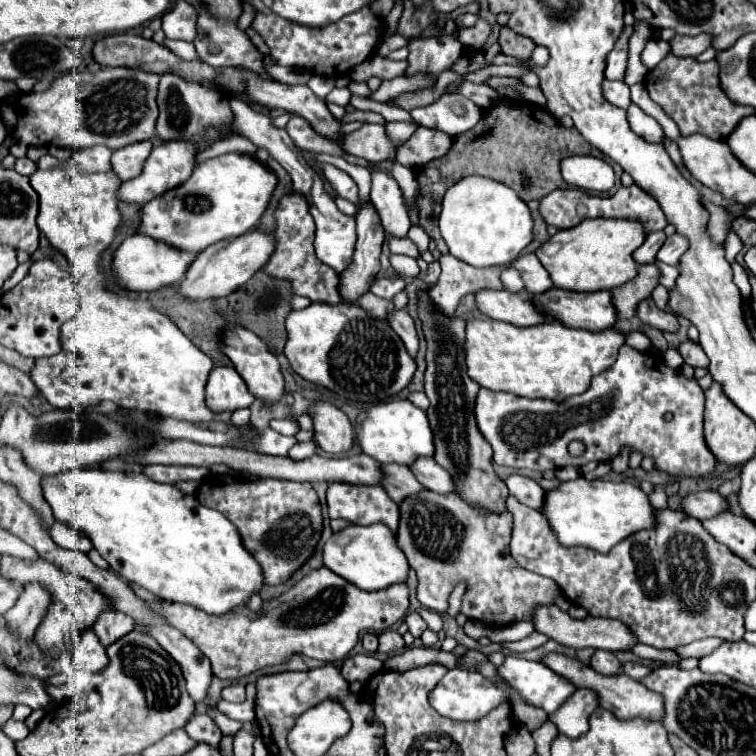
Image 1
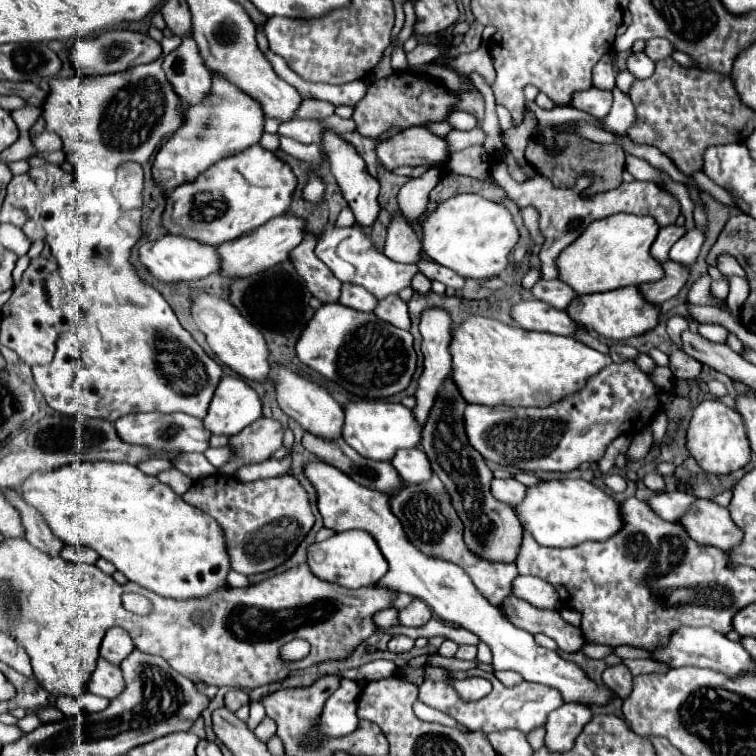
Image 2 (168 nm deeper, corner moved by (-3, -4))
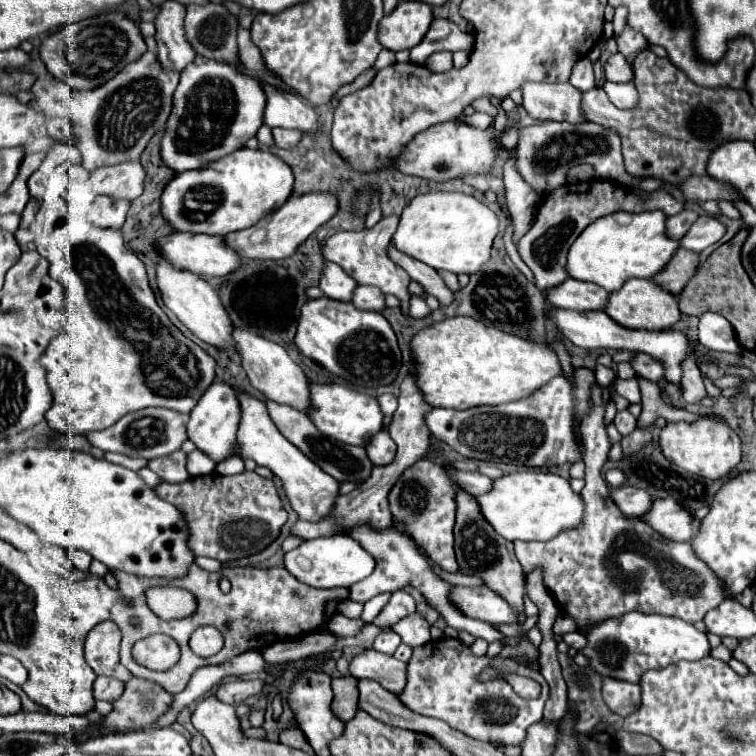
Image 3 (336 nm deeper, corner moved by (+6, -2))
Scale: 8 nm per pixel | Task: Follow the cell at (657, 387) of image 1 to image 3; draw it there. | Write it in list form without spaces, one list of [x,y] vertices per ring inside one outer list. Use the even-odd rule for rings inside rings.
[[[576,369],[574,379],[576,383],[570,385],[566,377],[558,375],[528,397],[496,407],[472,407],[466,411],[432,409],[424,415],[424,423],[432,437],[444,441],[454,451],[470,459],[514,463],[526,467],[554,467],[562,463],[576,463],[582,461],[584,447],[576,439],[572,413],[578,415],[580,423],[582,415],[590,409],[586,393],[590,391],[590,385],[596,383],[596,379],[594,371],[590,369]]]

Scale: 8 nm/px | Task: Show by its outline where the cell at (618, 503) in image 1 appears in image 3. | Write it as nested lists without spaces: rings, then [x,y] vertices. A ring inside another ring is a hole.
[[[538,469],[508,473],[494,479],[492,489],[478,495],[476,501],[482,517],[508,541],[550,541],[560,529],[576,527],[584,513],[580,495],[570,489],[564,477]]]

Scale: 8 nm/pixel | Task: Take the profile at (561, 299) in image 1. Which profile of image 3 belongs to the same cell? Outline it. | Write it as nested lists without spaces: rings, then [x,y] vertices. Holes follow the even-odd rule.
[[[628,279],[620,291],[612,293],[606,313],[628,329],[670,329],[680,321],[682,315],[676,295],[648,279]]]

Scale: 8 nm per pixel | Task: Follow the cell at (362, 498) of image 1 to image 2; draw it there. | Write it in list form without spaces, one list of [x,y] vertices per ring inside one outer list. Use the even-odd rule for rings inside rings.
[[[309,463],[305,467],[307,479],[315,485],[319,495],[319,511],[323,515],[325,527],[331,527],[335,531],[351,531],[351,529],[365,529],[373,533],[373,537],[379,543],[379,549],[383,551],[385,559],[389,561],[389,573],[385,579],[381,579],[381,585],[395,587],[395,591],[409,593],[413,597],[423,599],[435,615],[439,615],[445,621],[451,621],[463,629],[473,631],[479,635],[481,641],[485,641],[493,651],[493,667],[497,669],[511,669],[523,675],[525,681],[543,683],[549,687],[555,687],[565,701],[585,703],[585,705],[607,705],[613,699],[613,691],[593,681],[577,663],[563,659],[557,651],[549,651],[539,647],[533,641],[533,635],[529,631],[523,631],[515,627],[509,617],[503,613],[501,607],[493,607],[487,603],[487,599],[473,587],[473,581],[461,567],[453,563],[445,563],[441,559],[429,559],[427,555],[421,555],[405,537],[403,527],[399,519],[393,515],[389,501],[385,493],[373,491],[369,487],[361,487],[355,483],[347,473],[339,471],[337,467],[329,463]]]

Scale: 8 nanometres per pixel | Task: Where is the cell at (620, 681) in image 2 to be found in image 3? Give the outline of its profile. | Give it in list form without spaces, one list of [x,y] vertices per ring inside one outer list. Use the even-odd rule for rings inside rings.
[[[604,679],[602,697],[606,705],[612,709],[612,713],[618,713],[620,717],[628,717],[640,707],[640,685]]]

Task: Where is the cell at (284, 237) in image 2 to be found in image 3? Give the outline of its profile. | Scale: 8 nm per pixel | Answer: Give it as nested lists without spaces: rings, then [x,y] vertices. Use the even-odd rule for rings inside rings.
[[[306,193],[306,195],[292,195],[280,209],[268,213],[260,223],[254,227],[236,231],[226,235],[226,243],[236,249],[246,259],[286,259],[294,255],[294,251],[324,223],[328,223],[338,213],[338,199],[332,193]]]

